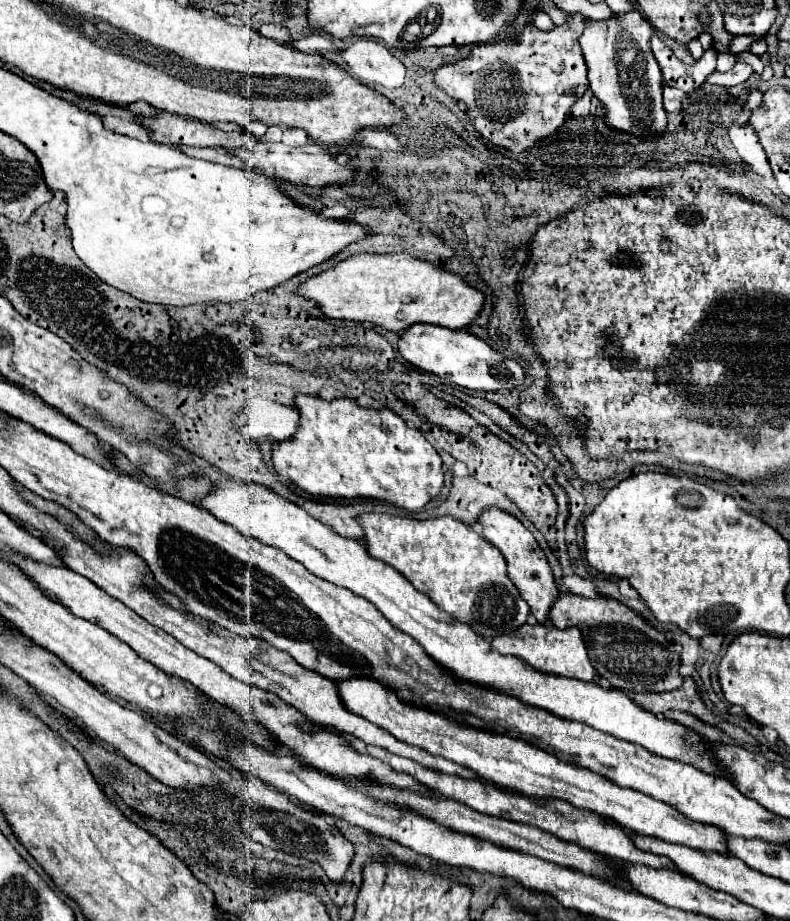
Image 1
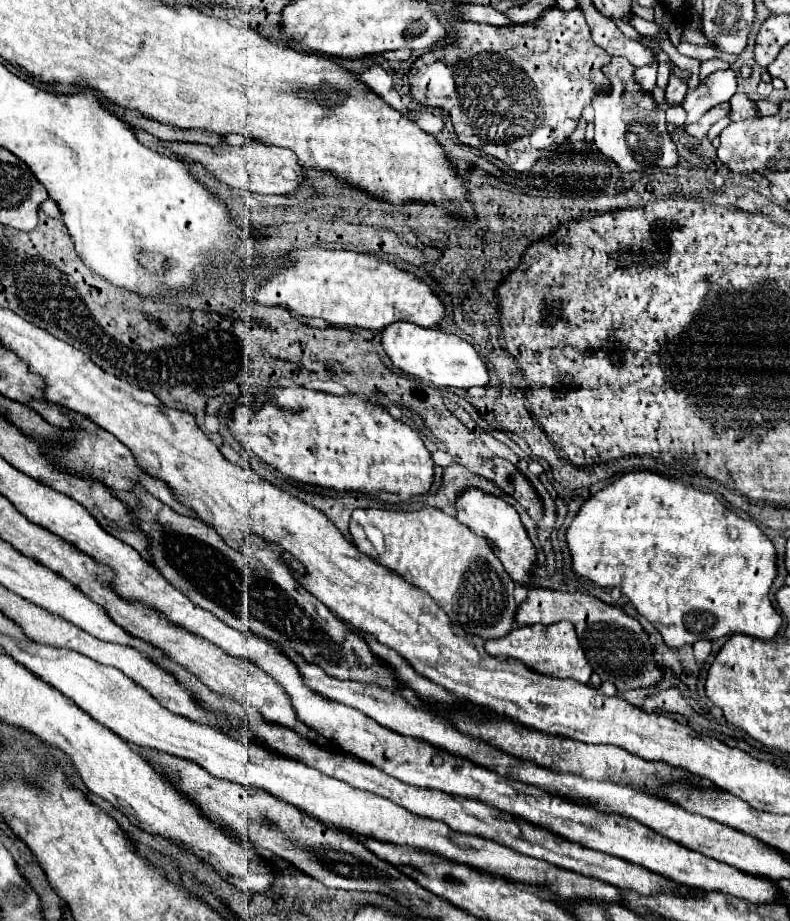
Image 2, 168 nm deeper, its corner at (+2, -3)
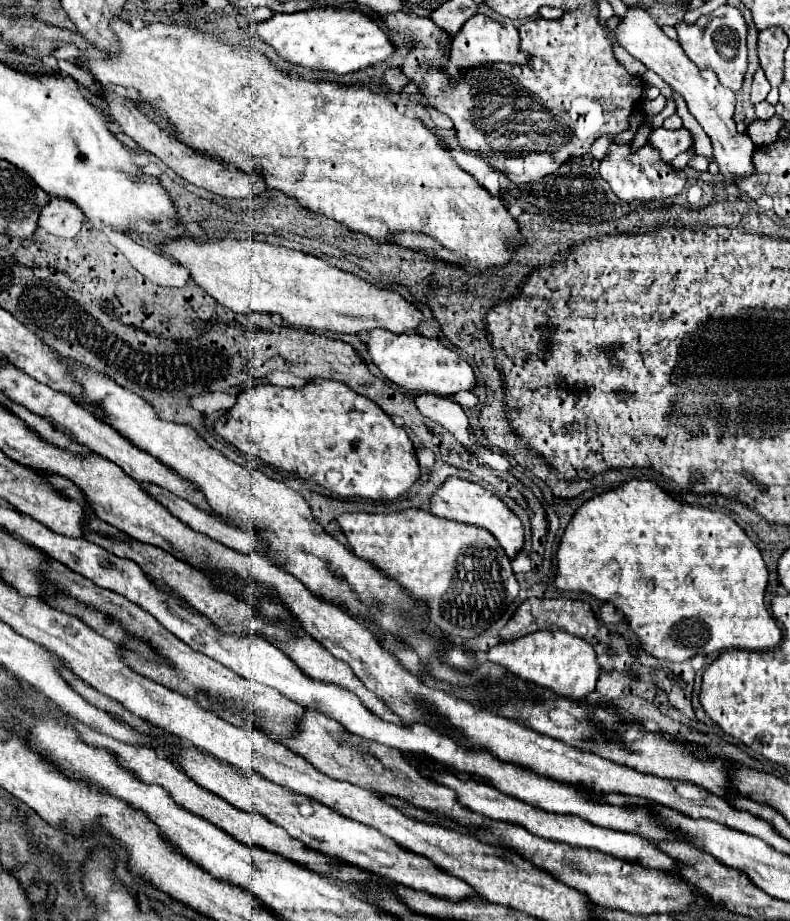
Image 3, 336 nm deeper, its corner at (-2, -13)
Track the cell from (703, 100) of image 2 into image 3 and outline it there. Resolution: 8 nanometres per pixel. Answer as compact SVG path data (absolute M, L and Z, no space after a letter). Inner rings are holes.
M660 127L654 129L648 137L648 145L660 151L660 157L664 163L670 163L676 155L684 153L690 147L692 135L688 129L678 129L678 131L669 131Z

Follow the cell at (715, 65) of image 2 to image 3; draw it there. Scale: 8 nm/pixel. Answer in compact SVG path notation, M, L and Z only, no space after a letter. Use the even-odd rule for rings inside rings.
M628 7L622 23L616 29L618 43L636 59L640 59L646 69L658 73L676 93L680 93L688 105L688 111L694 115L694 119L702 125L706 135L712 139L714 145L714 161L718 163L720 173L724 175L726 181L736 183L738 179L744 179L752 175L752 151L756 149L752 139L746 133L736 131L735 112L735 93L728 91L726 87L720 85L718 77L708 71L708 69L698 69L684 51L680 49L678 41L672 41L664 35L664 31L654 23L654 19L636 7Z

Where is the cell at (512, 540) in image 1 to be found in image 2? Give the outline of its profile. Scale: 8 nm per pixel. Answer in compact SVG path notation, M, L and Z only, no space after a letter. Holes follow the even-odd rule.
M466 489L464 495L460 495L460 499L456 501L456 519L460 523L464 523L466 527L470 527L476 535L484 537L496 557L502 561L506 573L512 577L514 583L518 585L528 585L532 579L532 571L536 567L536 549L520 521L520 515L516 513L516 509L512 505L508 505L504 499L484 493L480 489Z

